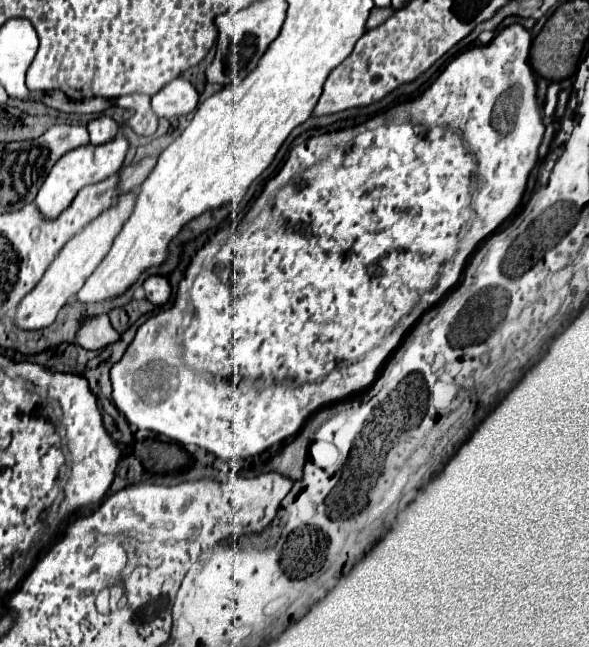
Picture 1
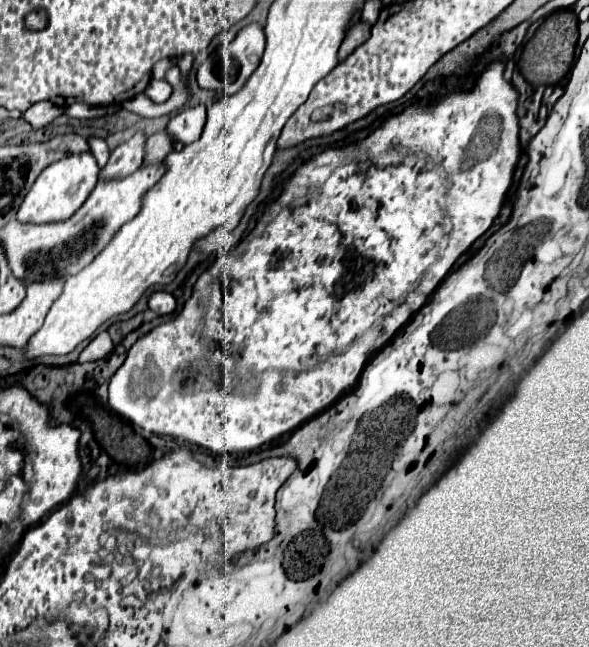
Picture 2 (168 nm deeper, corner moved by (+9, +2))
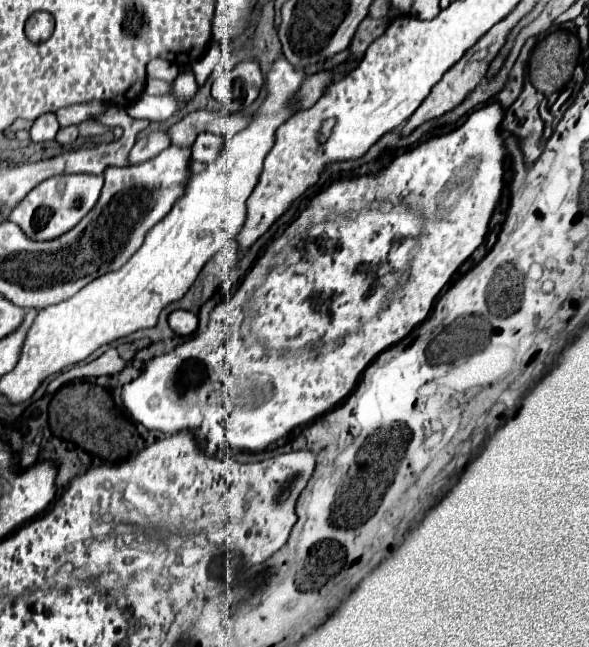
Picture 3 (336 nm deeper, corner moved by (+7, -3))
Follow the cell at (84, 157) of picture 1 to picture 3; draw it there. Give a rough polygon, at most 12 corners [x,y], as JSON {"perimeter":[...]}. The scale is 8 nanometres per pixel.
{"perimeter":[[61,174],[9,220],[33,240],[57,238],[95,206],[103,178]]}

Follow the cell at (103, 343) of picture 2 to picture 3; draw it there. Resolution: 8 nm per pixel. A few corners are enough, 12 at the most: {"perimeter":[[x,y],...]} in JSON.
{"perimeter":[[109,348],[93,362],[61,372],[53,388],[85,376],[117,374],[125,360]]}

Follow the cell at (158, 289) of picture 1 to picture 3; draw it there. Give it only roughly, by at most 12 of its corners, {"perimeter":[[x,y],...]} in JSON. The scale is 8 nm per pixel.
{"perimeter":[[173,310],[169,326],[175,334],[189,336],[197,328],[197,314]]}

